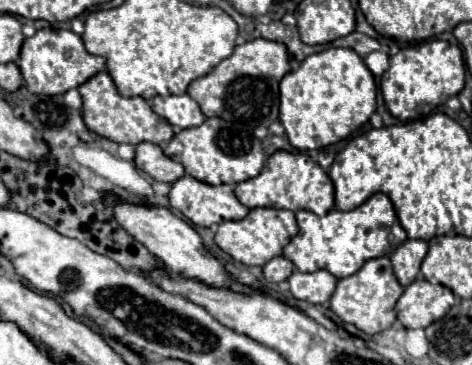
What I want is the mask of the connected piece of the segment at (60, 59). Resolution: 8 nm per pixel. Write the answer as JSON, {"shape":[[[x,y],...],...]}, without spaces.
{"shape":[[[42,28],[32,38],[26,38],[20,50],[18,68],[22,72],[24,86],[34,94],[56,96],[64,94],[70,88],[78,88],[94,74],[106,68],[106,60],[102,56],[94,56],[86,52],[82,38],[72,30],[62,28]]]}

